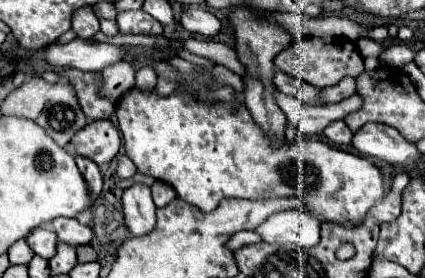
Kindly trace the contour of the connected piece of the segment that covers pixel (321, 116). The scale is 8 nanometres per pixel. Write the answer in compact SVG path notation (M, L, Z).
M276 90L274 94L276 94L274 100L278 102L278 106L284 110L286 118L298 128L302 136L320 136L330 122L342 120L346 114L352 114L354 110L360 108L360 102L362 102L362 98L354 94L338 104L312 106L312 104L304 104L294 96L282 94L280 90Z

